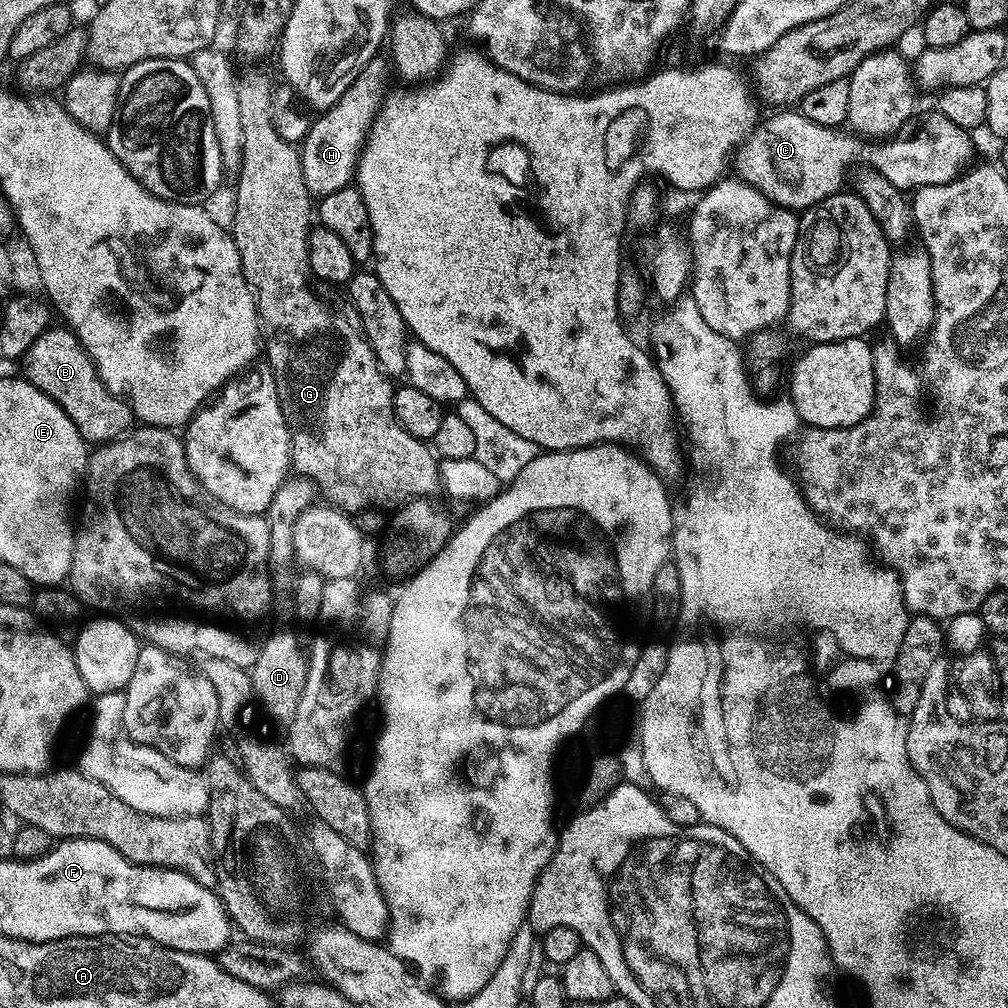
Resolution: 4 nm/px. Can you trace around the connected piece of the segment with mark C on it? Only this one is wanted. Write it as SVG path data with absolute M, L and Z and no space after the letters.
M788 110L777 111L780 112L777 116L770 117L768 122L766 120L762 129L739 153L739 156L741 155L739 175L747 184L754 186L762 194L766 194L766 198L770 198L782 208L811 210L822 203L826 197L836 195L845 187L844 179L848 176L848 167L864 152L863 146L860 145L862 140L859 135L843 127L818 126L818 122L810 122L810 118L806 118L798 110L784 111Z

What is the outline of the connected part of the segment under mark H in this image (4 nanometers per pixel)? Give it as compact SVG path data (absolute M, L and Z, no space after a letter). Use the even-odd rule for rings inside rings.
M377 54L354 78L354 82L334 102L332 108L325 108L320 116L311 121L306 138L299 149L302 162L302 178L313 197L334 194L334 190L342 190L353 183L356 169L360 162L360 153L368 142L368 133L372 124L384 107L388 88L388 72L390 76L390 60L387 55Z

